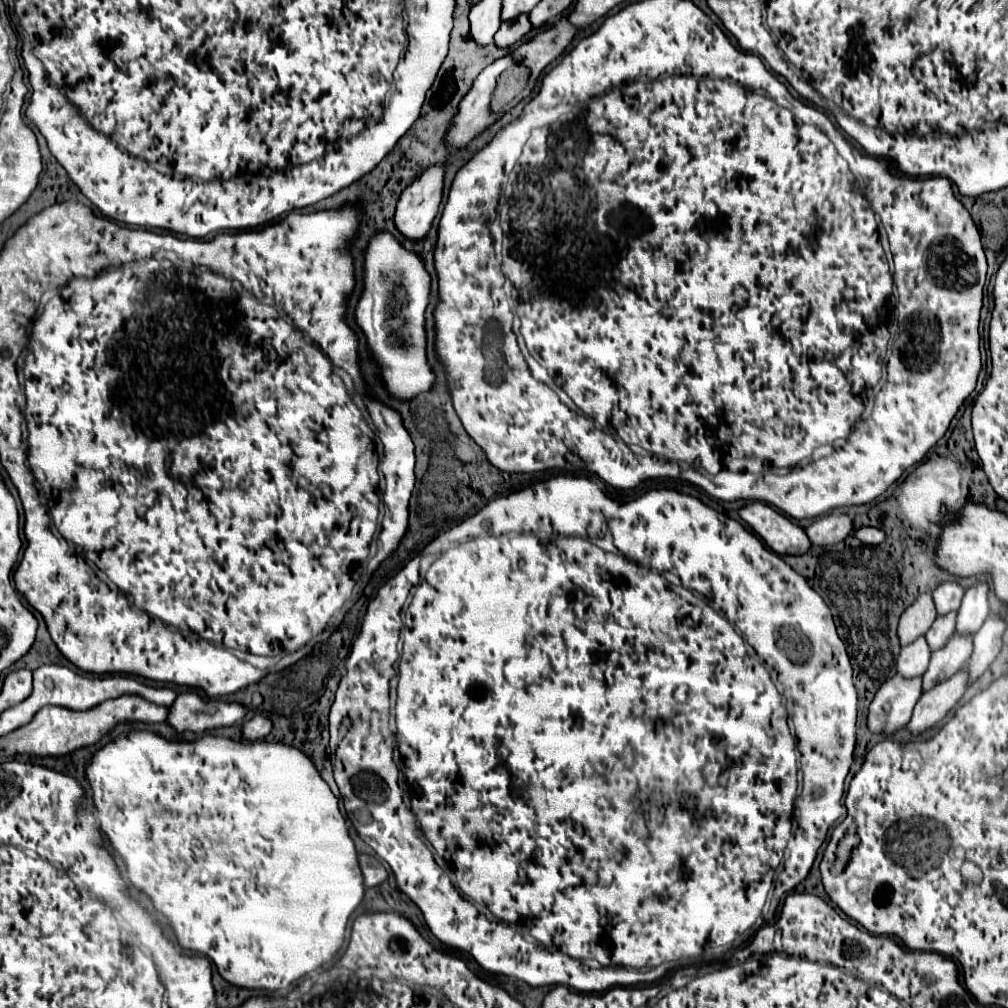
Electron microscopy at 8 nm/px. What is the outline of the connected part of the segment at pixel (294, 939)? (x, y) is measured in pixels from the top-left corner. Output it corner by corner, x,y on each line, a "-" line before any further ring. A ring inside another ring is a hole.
131,730
115,736
109,744
93,754
89,764
85,766
85,778
89,780
91,800
95,804
101,828
107,834
111,846
123,856
131,884
151,900
157,912
167,918
175,933
176,943
182,950
203,954
213,960
219,974
237,988
267,990
277,994
285,994
297,980
307,978
333,962
335,954
345,942
347,920
363,902
365,884
357,860
357,850
353,840
349,838
349,830
345,818
339,812
337,798
303,750
283,742
231,740
213,734
207,734
195,742
183,742
167,740
161,734
149,730
-
267,836
279,836
275,848
277,860
269,860

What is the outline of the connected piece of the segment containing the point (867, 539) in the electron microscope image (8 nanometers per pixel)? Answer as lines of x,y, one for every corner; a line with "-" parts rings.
871,526
855,530
853,536
859,538
863,544
881,544
885,540
885,532
879,530
879,528
871,528

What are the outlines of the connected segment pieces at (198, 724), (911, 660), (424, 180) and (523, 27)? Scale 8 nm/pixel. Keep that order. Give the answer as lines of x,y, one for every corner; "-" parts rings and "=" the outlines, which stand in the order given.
183,692
169,708
169,724
177,730
205,732
219,726
231,726
243,722
247,706
241,702
221,702
201,698
197,692
=
919,636
913,644
905,646
897,658
897,670
901,676
921,676
929,666
931,652
925,636
=
447,162
431,164
409,188
403,190
395,210
395,224
403,236
419,240
429,232
443,198
445,170
=
521,14
521,16
501,24
501,28
495,34
495,44
503,46
503,48
513,46
515,42
519,42
531,30
533,30
533,26
529,24
529,14

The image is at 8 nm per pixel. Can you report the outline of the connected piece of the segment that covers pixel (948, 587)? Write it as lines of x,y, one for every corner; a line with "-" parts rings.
949,580
949,582
939,584
933,590
933,600
937,604
937,612
939,614
947,614
951,610
959,610
963,592
965,592
965,588
959,582
955,582
955,580

